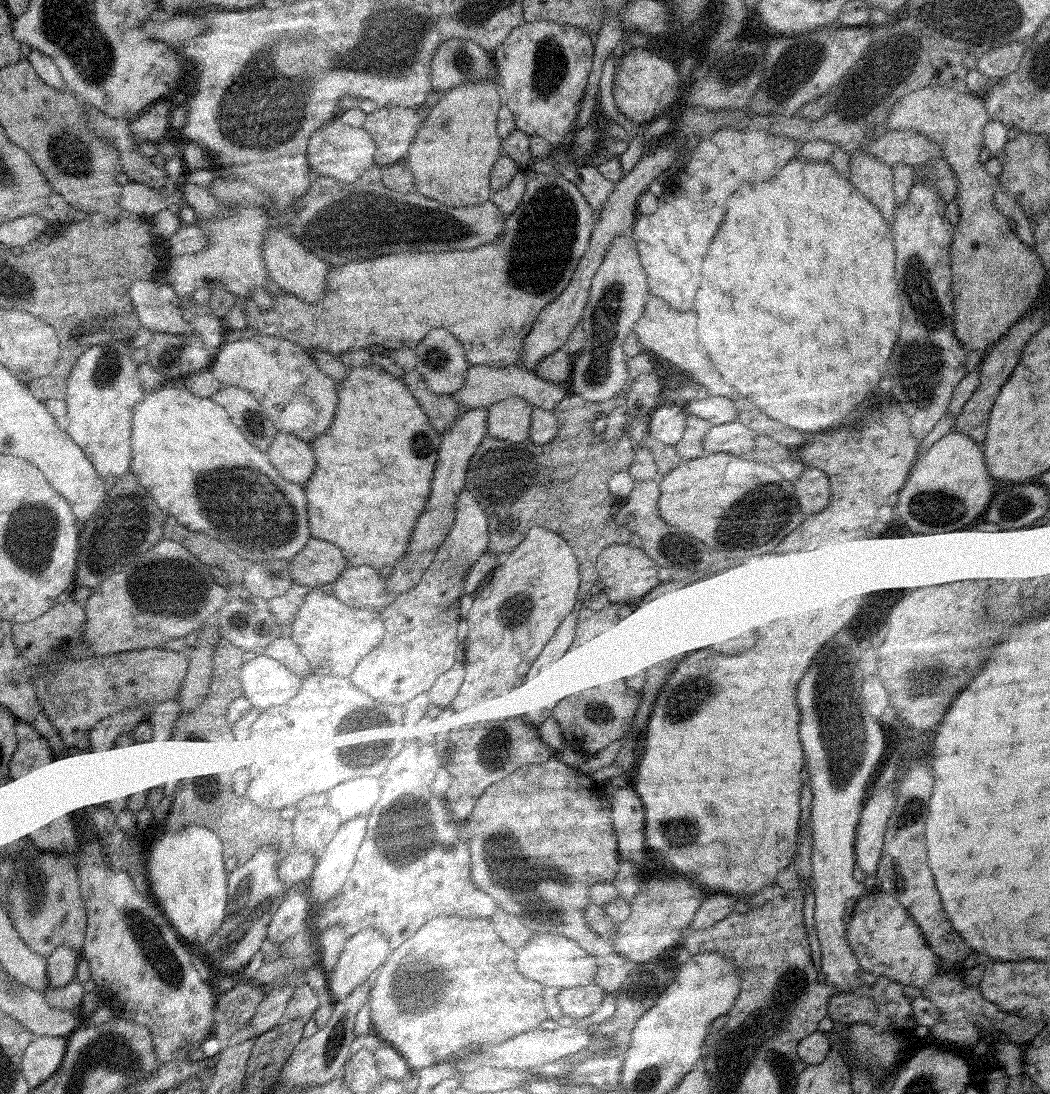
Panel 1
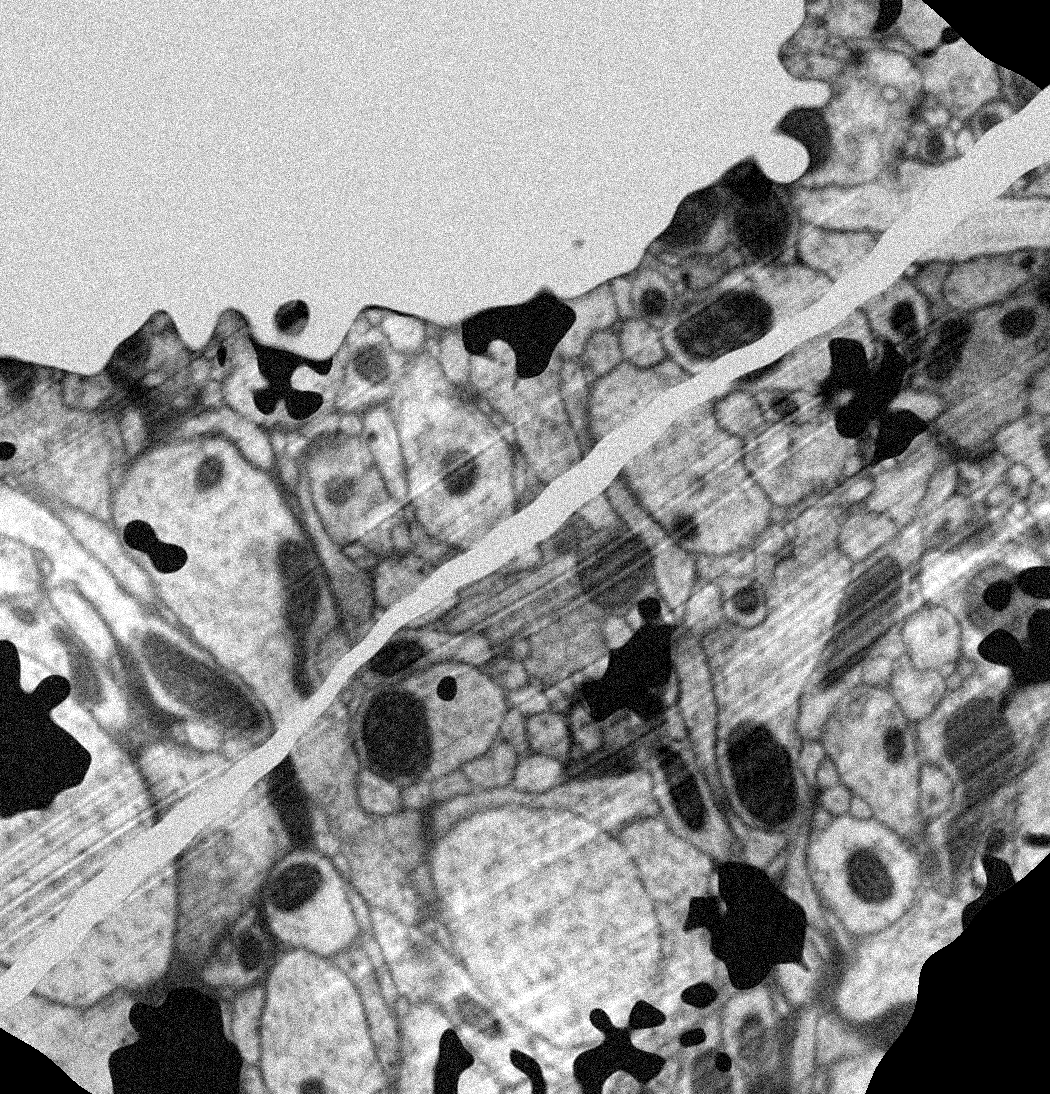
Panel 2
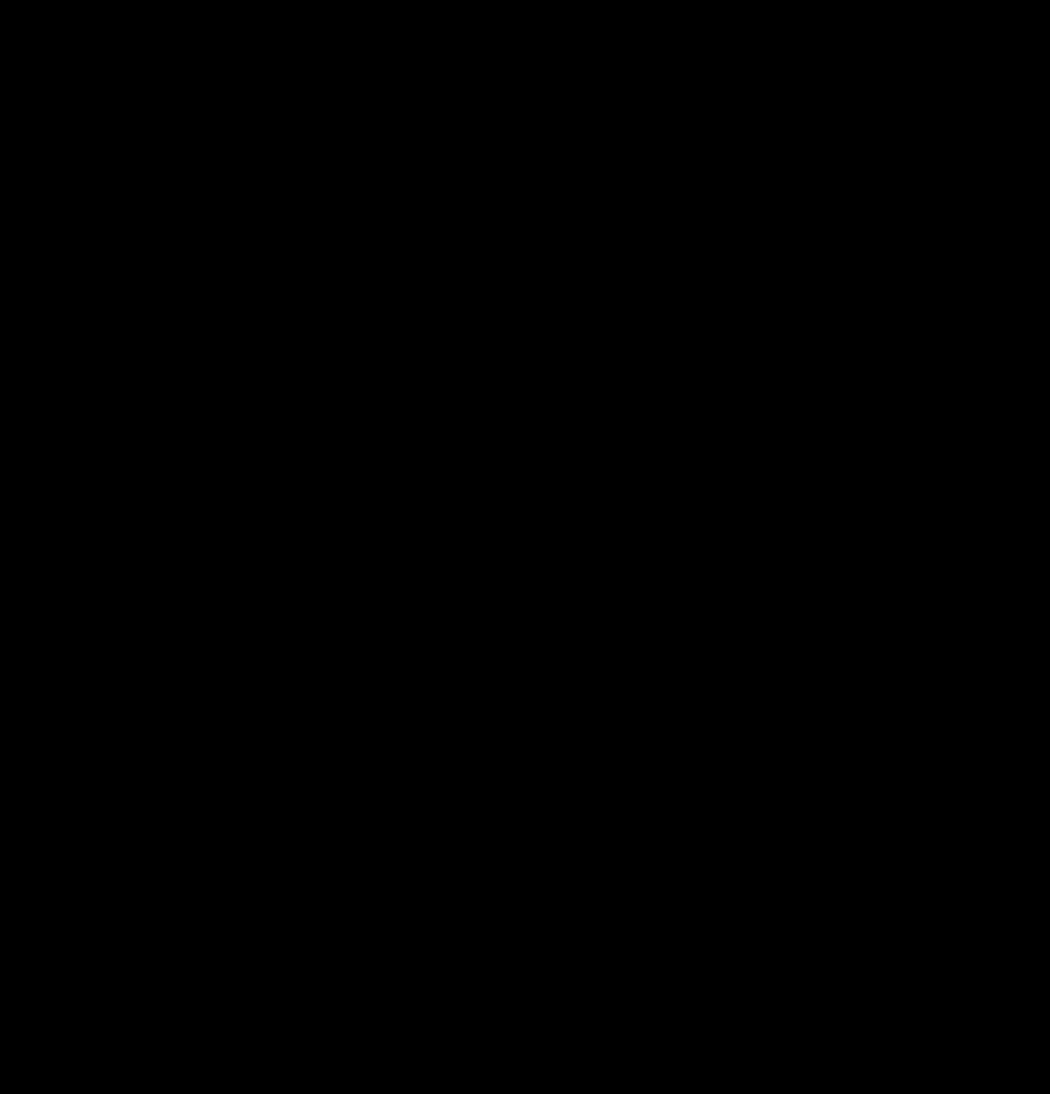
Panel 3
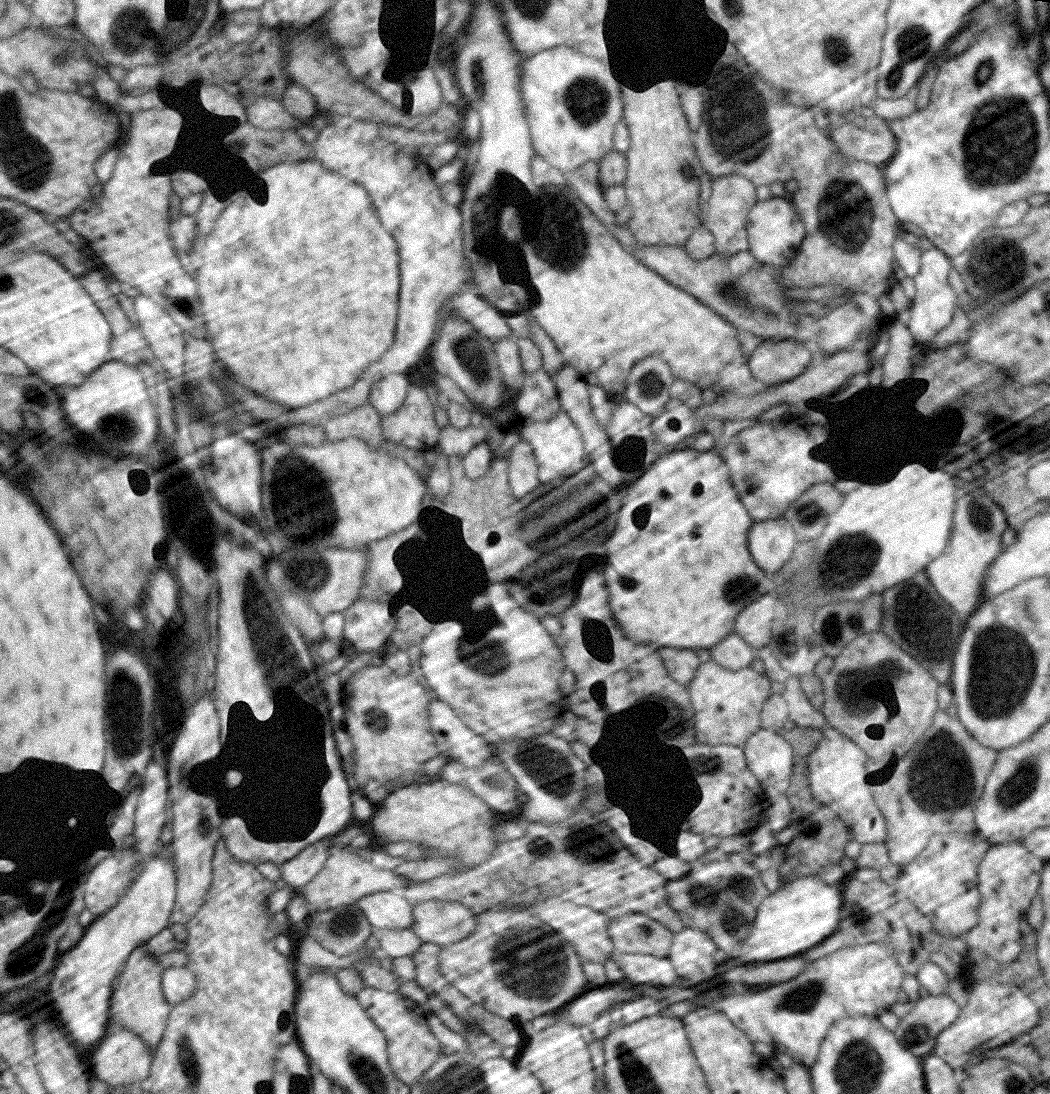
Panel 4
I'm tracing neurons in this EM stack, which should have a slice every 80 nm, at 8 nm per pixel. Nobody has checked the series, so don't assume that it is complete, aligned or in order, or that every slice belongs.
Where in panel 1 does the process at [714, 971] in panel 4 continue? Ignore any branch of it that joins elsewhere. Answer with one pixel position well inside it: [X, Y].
[294, 914]

